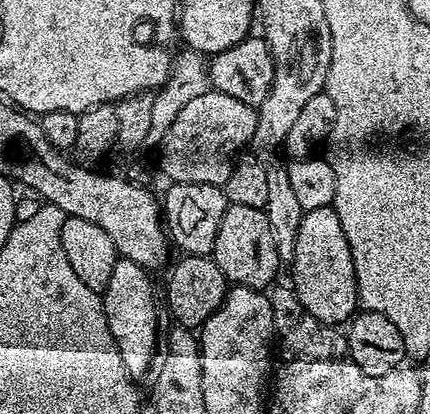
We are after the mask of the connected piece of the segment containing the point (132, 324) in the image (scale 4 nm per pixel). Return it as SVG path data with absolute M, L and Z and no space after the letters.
M120 258L113 266L109 286L105 286L101 293L109 334L113 334L113 342L117 342L117 350L121 354L121 362L125 362L127 375L135 382L139 382L146 374L151 364L151 355L155 352L155 339L159 336L159 312L155 309L155 288L151 285L151 276L152 273L137 266L137 262Z

